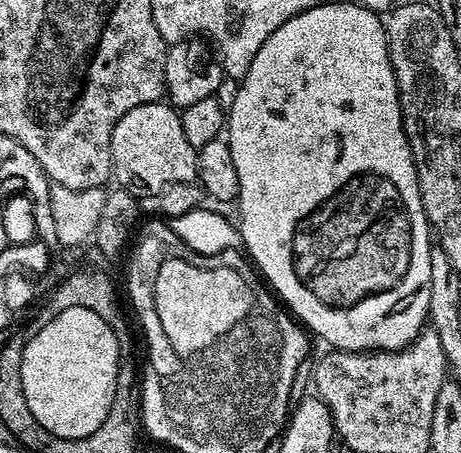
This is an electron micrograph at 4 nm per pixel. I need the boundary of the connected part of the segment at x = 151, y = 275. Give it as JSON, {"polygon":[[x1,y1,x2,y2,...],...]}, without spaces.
{"polygon":[[155,219,139,227,128,256,130,260,126,270,126,292,142,328,142,340,146,352,152,348,152,340,164,340,164,335,166,335,166,330,163,329,159,319,154,290,157,288,158,273,168,260,186,260,190,265,204,270,233,269,247,284,253,286,257,285,260,280,257,271,249,264,239,247,226,248,210,255,198,253,174,232,165,219]]}

